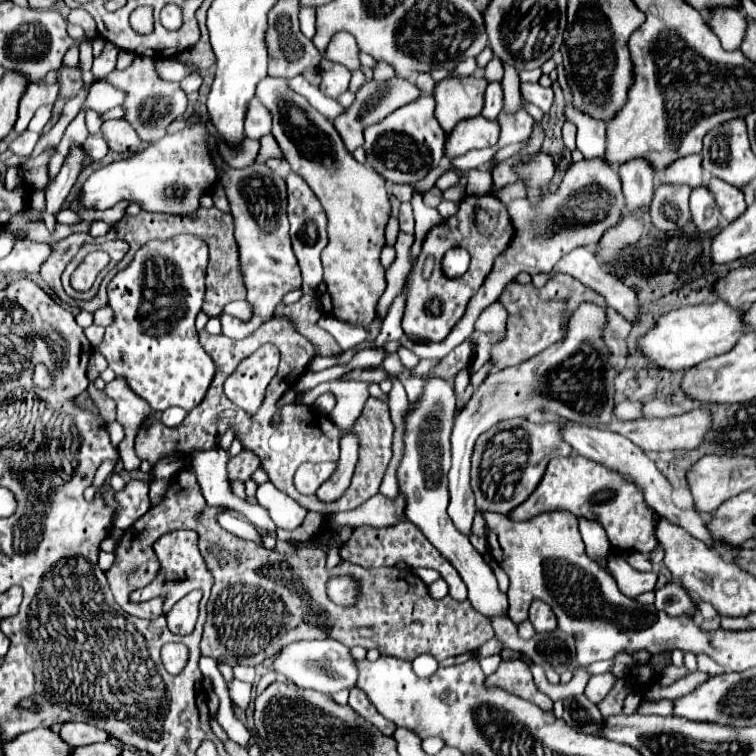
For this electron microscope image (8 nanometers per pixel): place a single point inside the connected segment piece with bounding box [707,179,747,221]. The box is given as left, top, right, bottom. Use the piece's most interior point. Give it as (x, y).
(730, 200)

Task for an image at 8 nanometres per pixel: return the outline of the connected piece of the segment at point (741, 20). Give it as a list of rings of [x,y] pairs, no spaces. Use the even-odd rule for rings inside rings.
[[[717,5],[717,7],[705,7],[699,13],[705,19],[705,23],[713,29],[713,33],[719,37],[721,45],[727,51],[741,47],[741,41],[745,37],[745,29],[747,29],[747,19],[743,17],[743,13],[739,9],[727,7],[727,5]]]

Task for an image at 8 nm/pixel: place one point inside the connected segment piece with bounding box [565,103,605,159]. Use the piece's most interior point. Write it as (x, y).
(590, 133)

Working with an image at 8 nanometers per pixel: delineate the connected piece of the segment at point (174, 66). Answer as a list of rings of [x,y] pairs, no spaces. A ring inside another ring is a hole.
[[[173,59],[154,61],[154,65],[158,75],[166,81],[180,82],[191,75],[191,69],[187,65]]]

